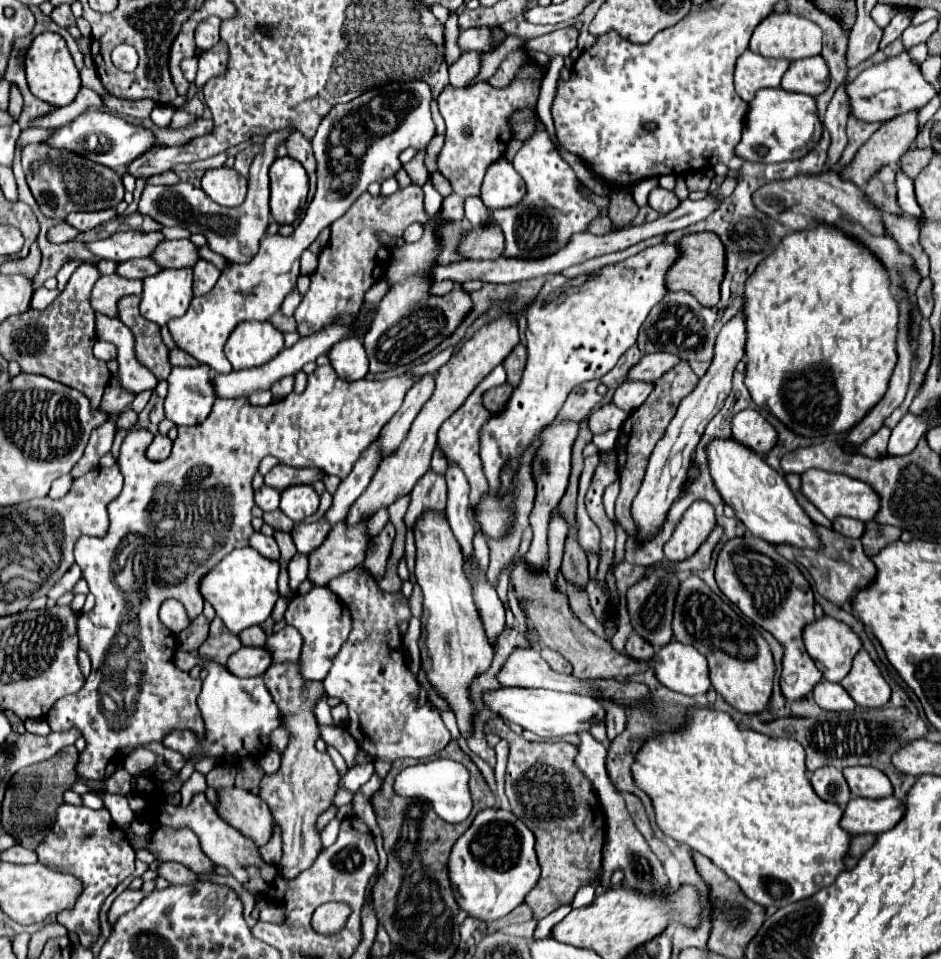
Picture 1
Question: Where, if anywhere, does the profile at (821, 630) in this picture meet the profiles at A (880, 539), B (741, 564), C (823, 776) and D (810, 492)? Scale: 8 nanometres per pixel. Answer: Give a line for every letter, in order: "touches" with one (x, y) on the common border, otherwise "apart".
A: apart
B: touches (806, 650)
C: apart
D: apart

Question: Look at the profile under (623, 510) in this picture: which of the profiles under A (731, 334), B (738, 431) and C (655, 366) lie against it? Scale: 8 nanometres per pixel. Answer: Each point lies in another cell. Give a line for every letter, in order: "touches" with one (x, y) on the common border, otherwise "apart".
A: touches (647, 463)
B: apart
C: touches (668, 370)

